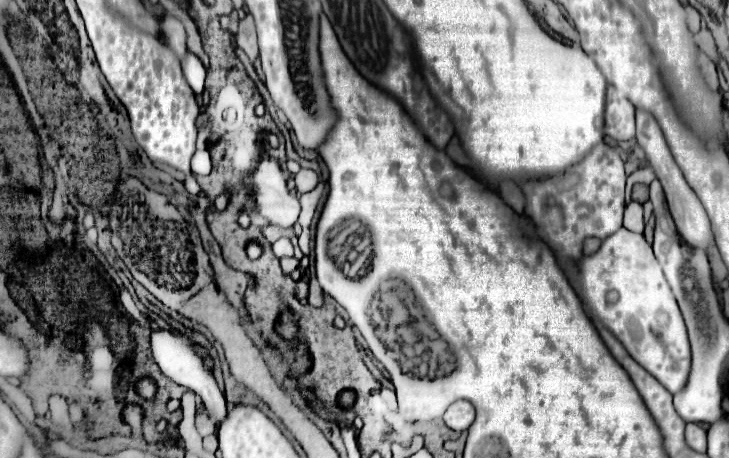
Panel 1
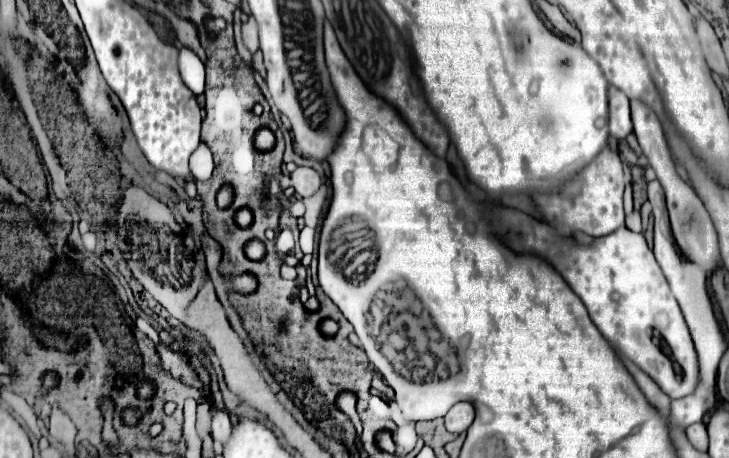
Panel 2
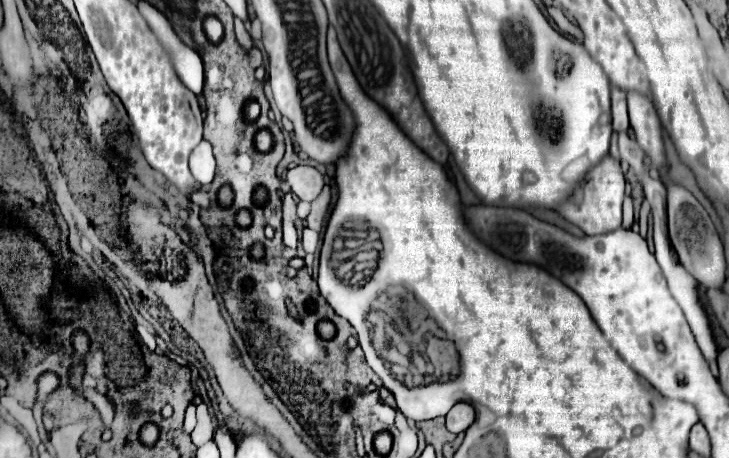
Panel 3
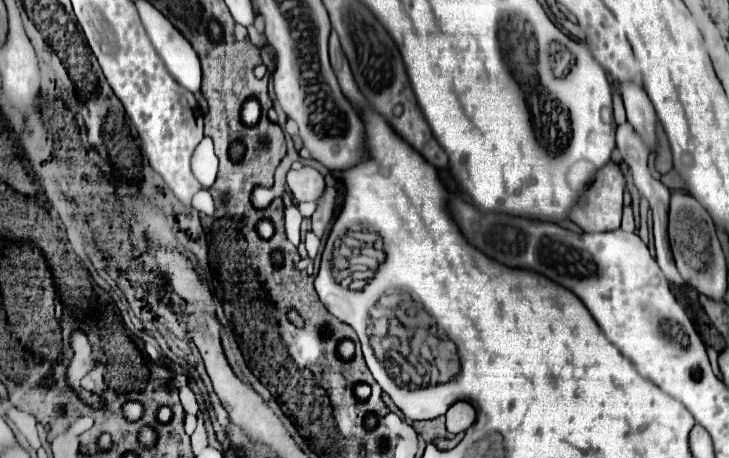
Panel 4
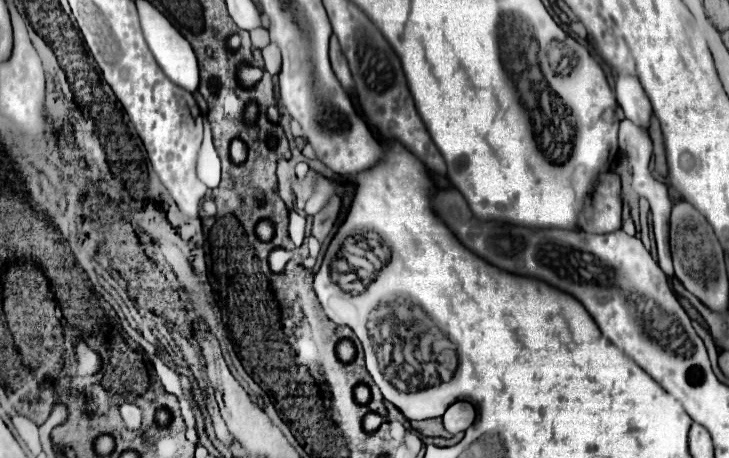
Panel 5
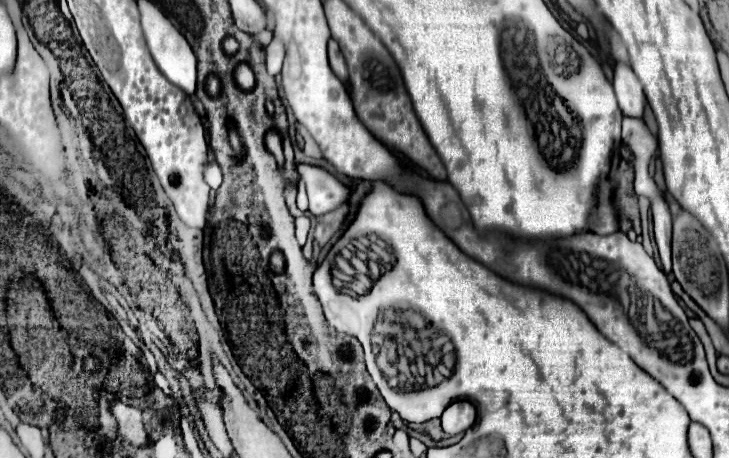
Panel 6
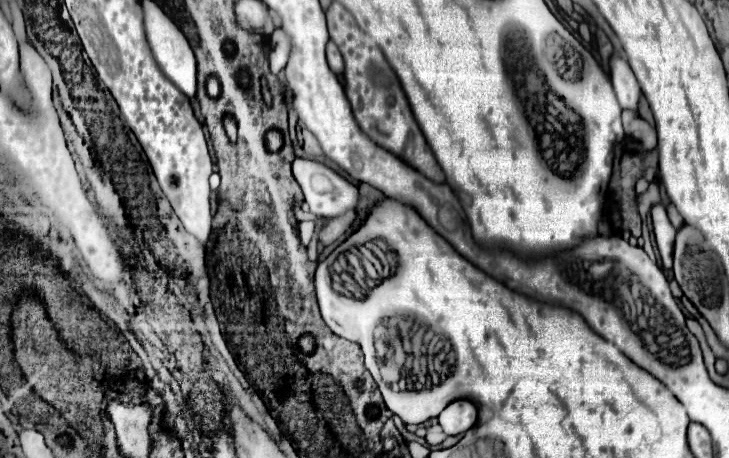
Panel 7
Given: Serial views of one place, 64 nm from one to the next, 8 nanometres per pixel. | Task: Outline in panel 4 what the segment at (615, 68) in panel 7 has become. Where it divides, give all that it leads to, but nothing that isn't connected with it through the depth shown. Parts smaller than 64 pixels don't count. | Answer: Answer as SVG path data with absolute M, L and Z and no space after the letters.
M620 84L620 96L626 108L628 122L636 128L636 132L644 138L644 142L654 150L656 146L656 136L654 136L654 124L656 124L656 114L650 98L646 96L642 86L636 84Z

